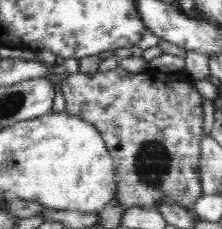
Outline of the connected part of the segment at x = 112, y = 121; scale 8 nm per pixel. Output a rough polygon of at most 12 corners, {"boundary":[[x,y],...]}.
{"boundary":[[118,66],[61,81],[102,133],[116,199],[189,210],[203,96]]}

